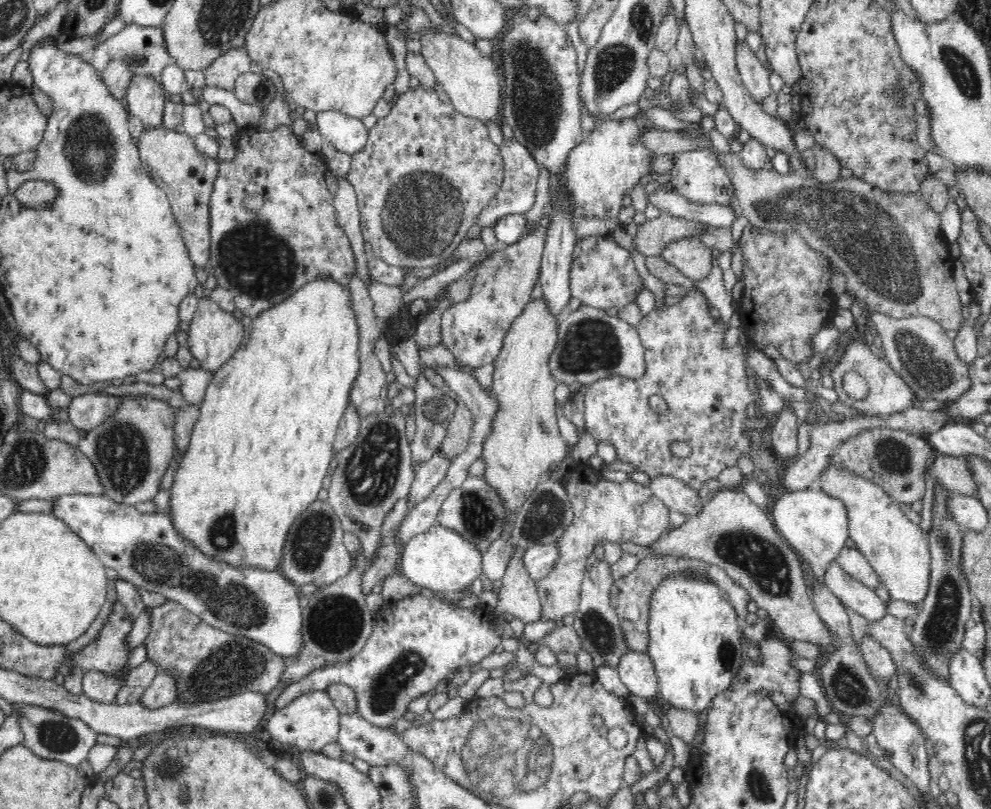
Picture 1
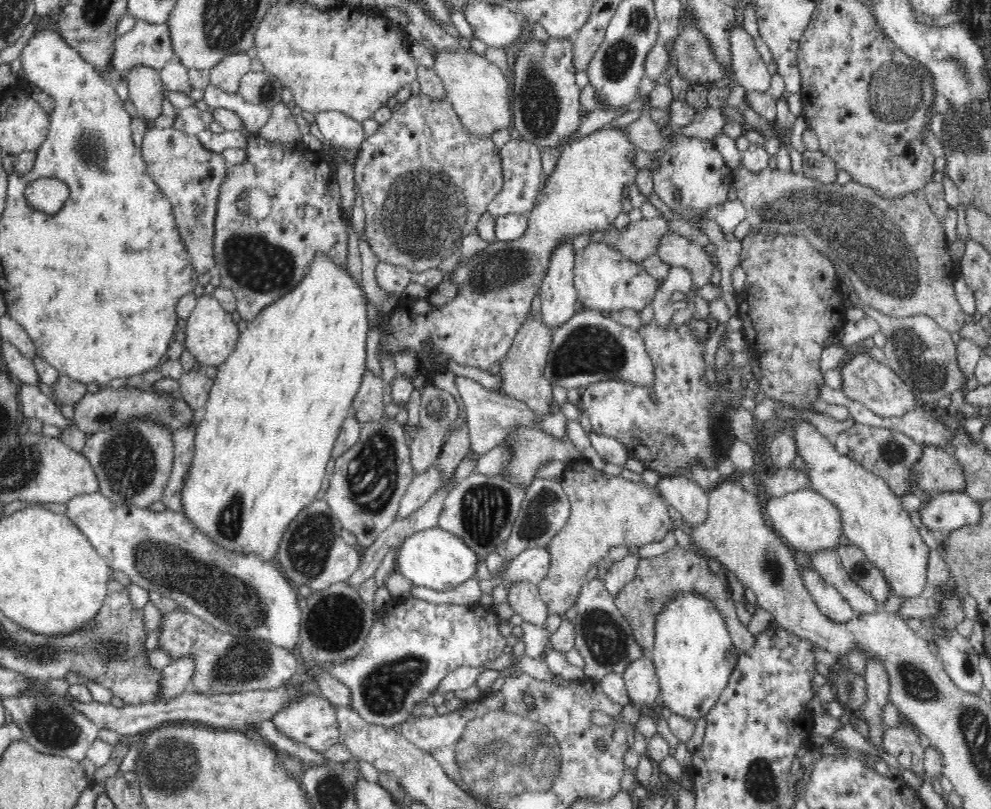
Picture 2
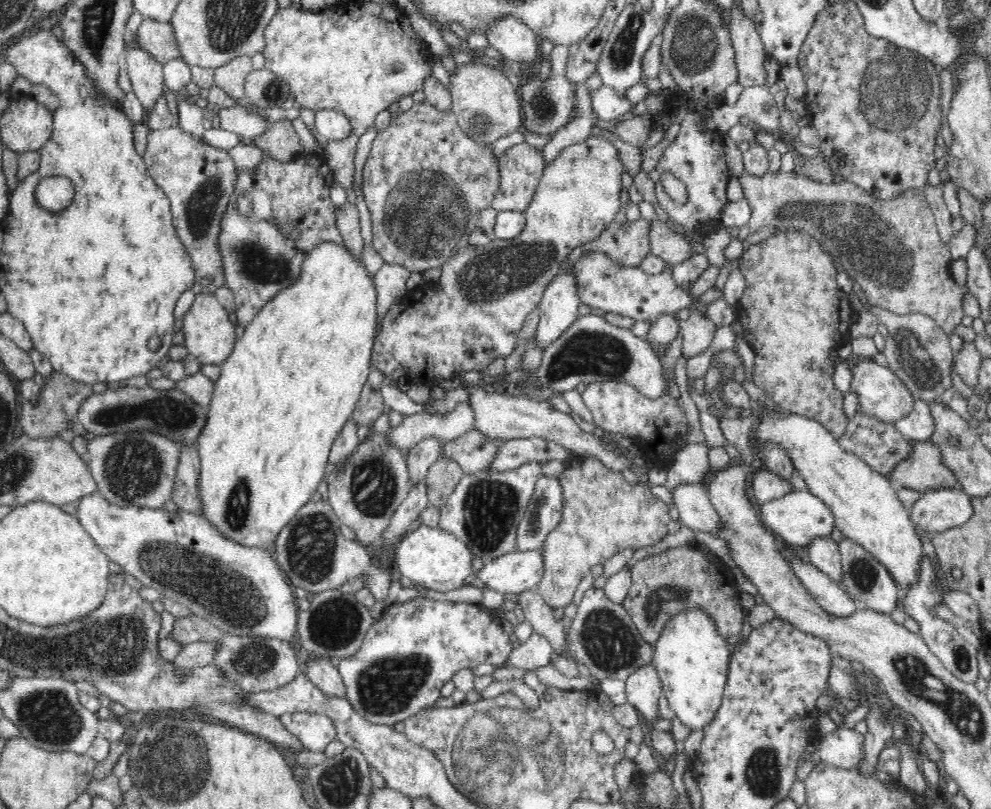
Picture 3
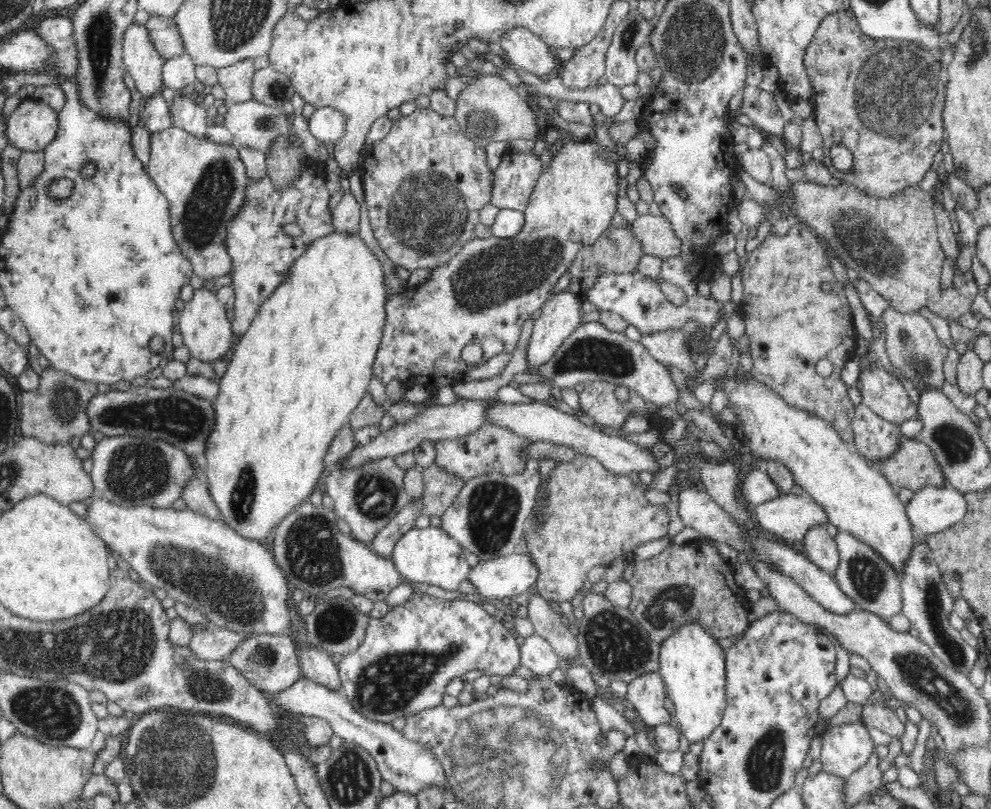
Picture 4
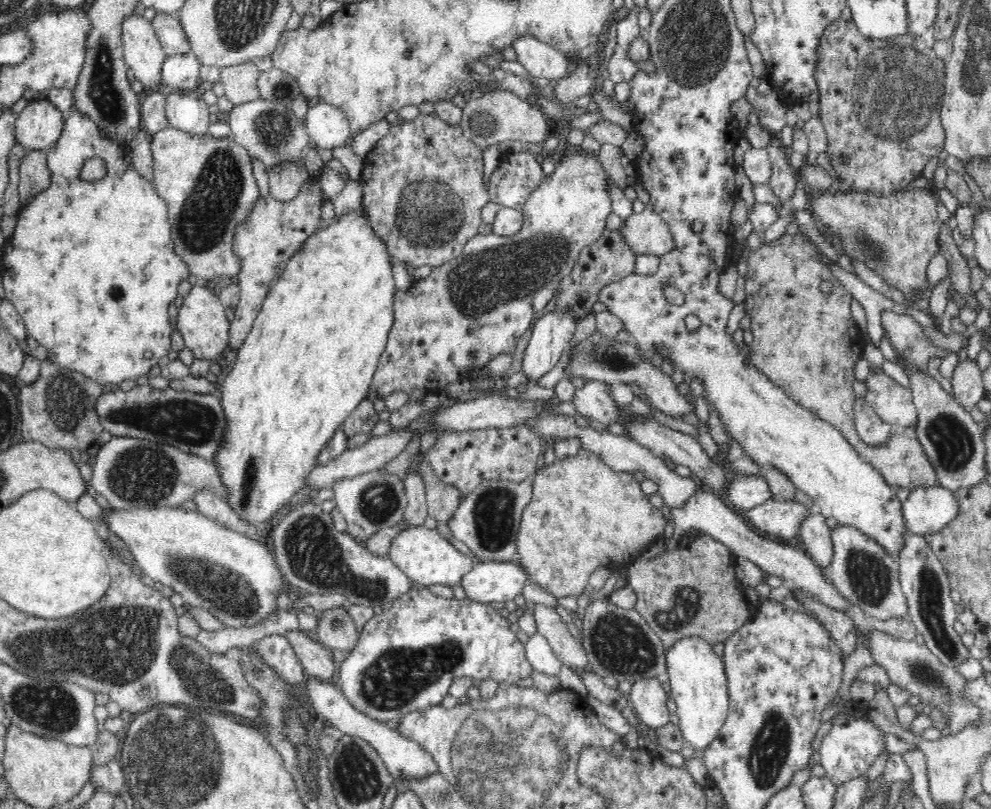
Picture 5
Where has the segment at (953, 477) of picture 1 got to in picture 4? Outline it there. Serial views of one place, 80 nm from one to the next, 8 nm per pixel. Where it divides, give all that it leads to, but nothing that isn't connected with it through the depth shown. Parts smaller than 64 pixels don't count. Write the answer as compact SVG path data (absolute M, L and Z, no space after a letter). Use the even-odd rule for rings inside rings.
M904 435L895 453L876 466L896 488L909 488L915 493L922 487L947 486L930 447Z

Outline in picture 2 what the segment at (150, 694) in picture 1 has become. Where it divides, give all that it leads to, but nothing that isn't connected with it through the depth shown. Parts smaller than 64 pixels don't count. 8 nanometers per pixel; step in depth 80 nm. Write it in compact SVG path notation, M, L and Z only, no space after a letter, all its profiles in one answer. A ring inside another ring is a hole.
M182 656L161 670L159 701L172 700L187 692L195 674L195 658Z

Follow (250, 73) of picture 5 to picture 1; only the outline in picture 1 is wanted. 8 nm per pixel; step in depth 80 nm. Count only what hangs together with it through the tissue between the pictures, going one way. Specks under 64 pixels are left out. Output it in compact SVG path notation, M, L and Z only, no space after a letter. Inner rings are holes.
M232 48L222 56L218 56L205 71L205 84L208 87L220 87L232 91L234 82L240 74L250 71L252 59L246 49Z

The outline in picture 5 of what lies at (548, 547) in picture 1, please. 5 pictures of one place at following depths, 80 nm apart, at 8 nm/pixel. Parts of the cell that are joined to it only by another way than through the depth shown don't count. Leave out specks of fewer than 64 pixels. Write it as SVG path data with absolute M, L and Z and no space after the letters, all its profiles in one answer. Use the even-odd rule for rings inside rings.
M476 561L470 572L461 578L461 584L468 599L500 607L508 600L513 600L517 594L522 594L528 579L519 562Z

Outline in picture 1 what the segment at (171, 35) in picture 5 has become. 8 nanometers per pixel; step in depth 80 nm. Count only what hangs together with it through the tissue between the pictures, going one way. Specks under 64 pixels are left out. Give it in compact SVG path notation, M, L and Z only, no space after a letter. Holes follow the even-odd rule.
M128 25L117 34L106 38L106 42L100 42L94 54L95 74L98 74L103 86L110 91L114 99L122 99L127 94L129 84L134 76L149 76L159 79L162 70L172 62L172 58L166 52L166 43L163 42L162 27L142 27Z

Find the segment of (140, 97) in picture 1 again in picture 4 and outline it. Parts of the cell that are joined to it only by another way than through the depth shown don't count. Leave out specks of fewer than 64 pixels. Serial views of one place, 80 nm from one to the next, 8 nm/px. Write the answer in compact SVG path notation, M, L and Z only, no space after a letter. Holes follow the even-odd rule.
M132 23L125 30L123 61L143 99L160 94L164 88L162 69L165 60L154 50L146 25Z

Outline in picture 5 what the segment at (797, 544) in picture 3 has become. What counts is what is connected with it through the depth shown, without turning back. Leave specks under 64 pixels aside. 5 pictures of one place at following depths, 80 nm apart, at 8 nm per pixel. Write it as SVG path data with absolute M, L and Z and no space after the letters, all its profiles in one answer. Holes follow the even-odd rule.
M767 500L764 504L759 504L750 510L743 512L743 517L748 521L750 526L756 526L761 532L768 532L768 534L777 536L778 538L784 538L789 540L794 540L798 537L801 530L801 524L810 516L810 512L814 511L808 510L805 505L793 500Z

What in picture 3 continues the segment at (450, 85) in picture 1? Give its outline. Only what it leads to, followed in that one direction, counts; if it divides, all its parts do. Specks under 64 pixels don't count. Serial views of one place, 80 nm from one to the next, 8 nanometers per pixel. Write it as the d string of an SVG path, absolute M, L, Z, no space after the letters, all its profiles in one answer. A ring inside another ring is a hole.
M476 64L476 66L458 66L456 74L452 74L452 108L461 129L476 137L481 142L492 143L511 132L518 132L522 115L518 108L517 89L498 69Z

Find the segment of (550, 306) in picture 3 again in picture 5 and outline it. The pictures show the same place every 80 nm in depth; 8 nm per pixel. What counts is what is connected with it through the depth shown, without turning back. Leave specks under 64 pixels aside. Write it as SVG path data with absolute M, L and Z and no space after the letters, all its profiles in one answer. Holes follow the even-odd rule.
M554 310L542 314L532 328L532 335L523 356L522 369L529 382L536 382L558 364L566 345L576 330L571 310Z

